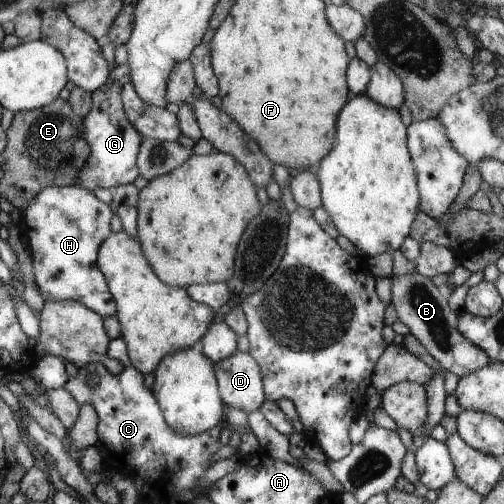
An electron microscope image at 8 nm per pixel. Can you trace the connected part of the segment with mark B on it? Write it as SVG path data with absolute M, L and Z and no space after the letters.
M416 270L401 276L391 276L391 304L396 309L398 320L406 324L420 344L438 361L444 371L460 377L470 374L492 362L491 358L457 329L458 315L448 307L447 297L429 278Z

